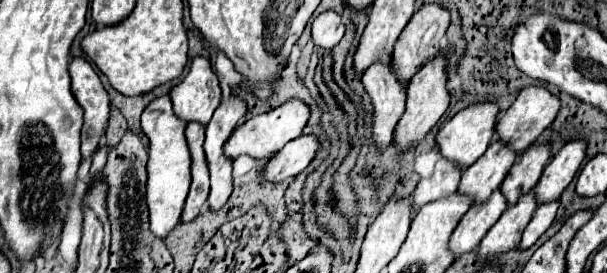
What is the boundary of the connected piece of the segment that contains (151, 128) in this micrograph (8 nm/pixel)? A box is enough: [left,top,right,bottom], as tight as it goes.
[141,96,191,238]

